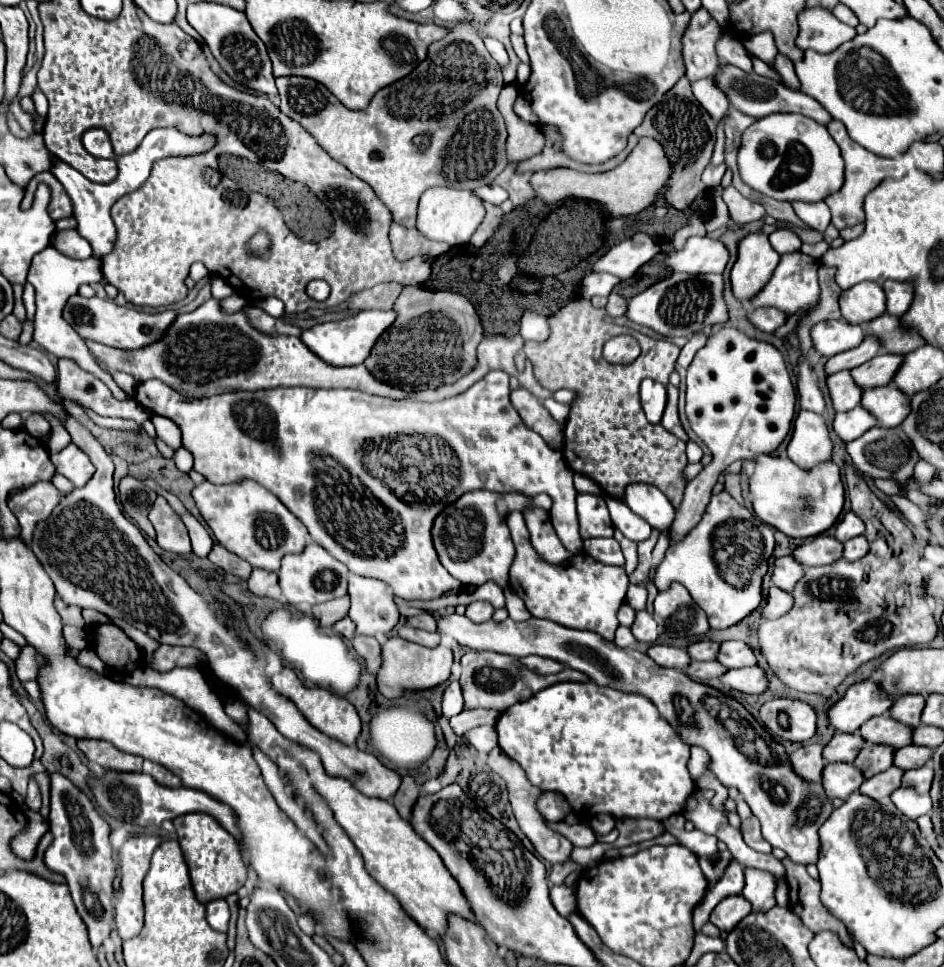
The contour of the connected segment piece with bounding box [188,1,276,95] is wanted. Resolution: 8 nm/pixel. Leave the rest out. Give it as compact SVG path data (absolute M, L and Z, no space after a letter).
M192 3L188 5L188 23L204 37L206 45L210 47L214 59L220 63L220 67L240 85L246 89L254 89L266 95L276 95L274 75L272 75L272 63L268 59L264 43L258 39L254 29L250 27L246 15L242 11L236 11L232 7L220 5L220 3Z

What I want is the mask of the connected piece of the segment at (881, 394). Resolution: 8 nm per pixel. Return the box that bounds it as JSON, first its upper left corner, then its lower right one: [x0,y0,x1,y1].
[860,385,910,427]

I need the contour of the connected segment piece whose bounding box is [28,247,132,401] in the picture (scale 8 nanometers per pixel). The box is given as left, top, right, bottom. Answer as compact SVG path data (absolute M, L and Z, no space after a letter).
M46 247L44 251L40 251L34 259L32 259L32 267L28 273L28 283L34 287L36 291L36 319L34 319L34 341L38 345L42 345L48 353L56 355L58 359L62 357L70 357L74 359L74 363L78 363L84 371L94 373L94 377L98 377L100 381L106 381L108 389L114 393L114 397L118 397L120 401L128 401L132 399L128 393L124 393L112 379L112 375L102 369L96 359L92 357L92 353L88 351L86 343L78 337L78 333L62 319L62 307L66 303L66 299L70 295L78 293L78 287L82 283L96 283L102 279L102 267L100 267L100 259L90 257L84 261L78 259L70 259L66 255L62 255L60 251L56 251L54 247Z

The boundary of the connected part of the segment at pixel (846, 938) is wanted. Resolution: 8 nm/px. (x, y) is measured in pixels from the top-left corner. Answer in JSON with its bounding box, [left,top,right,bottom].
[782,859,854,949]

